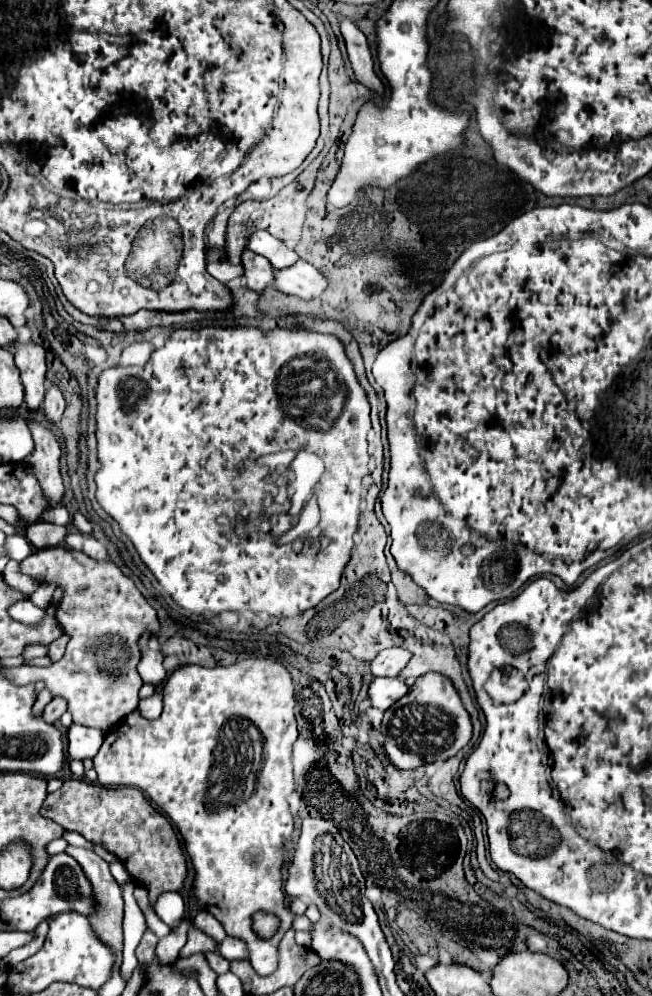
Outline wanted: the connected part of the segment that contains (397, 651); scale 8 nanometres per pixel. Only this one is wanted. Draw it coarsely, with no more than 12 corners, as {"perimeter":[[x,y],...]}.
{"perimeter":[[405,647],[383,649],[371,661],[375,677],[399,677],[411,661]]}

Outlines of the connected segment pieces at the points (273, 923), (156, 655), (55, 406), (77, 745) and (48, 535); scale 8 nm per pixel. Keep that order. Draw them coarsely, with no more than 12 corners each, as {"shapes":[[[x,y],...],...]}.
{"shapes":[[[257,911],[253,931],[261,939],[273,937],[279,929],[279,917]],[[149,635],[139,639],[139,675],[145,683],[165,679],[163,653],[149,645]],[[57,385],[47,389],[43,407],[45,419],[59,423],[65,409]],[[69,727],[69,757],[95,757],[103,745],[99,729]],[[53,523],[27,527],[33,547],[65,545],[67,527]]]}

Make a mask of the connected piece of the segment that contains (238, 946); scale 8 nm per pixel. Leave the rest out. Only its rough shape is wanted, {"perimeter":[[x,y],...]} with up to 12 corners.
{"perimeter":[[223,939],[219,953],[229,961],[249,959],[247,943]]}

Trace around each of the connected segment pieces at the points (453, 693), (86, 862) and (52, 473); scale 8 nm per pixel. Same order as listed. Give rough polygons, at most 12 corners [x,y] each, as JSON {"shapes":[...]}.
{"shapes":[[[419,677],[385,711],[399,769],[447,761],[473,723],[453,681]],[[65,849],[95,887],[91,925],[123,947],[123,891],[95,851]],[[29,421],[35,455],[25,459],[51,503],[63,497],[59,437]]]}

